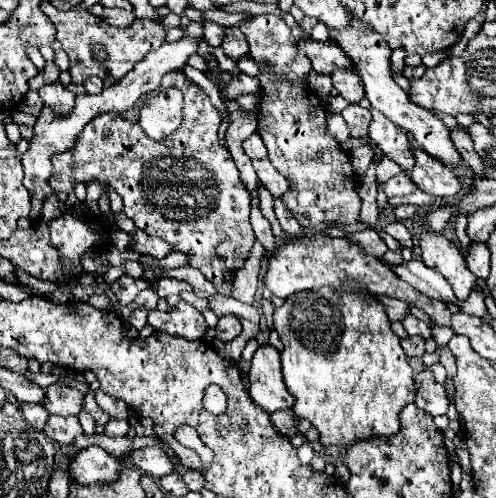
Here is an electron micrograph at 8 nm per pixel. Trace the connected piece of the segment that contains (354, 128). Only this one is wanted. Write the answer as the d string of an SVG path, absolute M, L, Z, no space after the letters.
M347 105L343 109L343 119L347 121L349 129L351 129L351 137L367 137L369 131L369 123L371 123L371 113L369 109L363 109L361 105Z

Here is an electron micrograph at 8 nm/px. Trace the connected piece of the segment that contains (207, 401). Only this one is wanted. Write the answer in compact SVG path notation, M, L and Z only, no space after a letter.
M211 385L211 387L207 387L207 391L205 391L203 405L205 405L205 409L207 409L209 413L219 415L219 413L225 411L225 395L219 391L219 387Z

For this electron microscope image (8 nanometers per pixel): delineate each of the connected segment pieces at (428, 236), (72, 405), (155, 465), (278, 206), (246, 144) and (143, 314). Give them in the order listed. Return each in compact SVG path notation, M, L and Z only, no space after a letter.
M421 233L419 251L421 251L421 261L427 267L439 271L453 287L455 297L459 301L465 301L473 291L477 279L469 271L457 245L439 233Z
M55 383L45 391L47 391L45 409L51 415L79 415L79 411L83 409L83 393L77 389Z
M147 447L143 451L133 451L133 463L135 467L139 467L151 477L163 477L175 471L171 459L159 447Z
M275 197L273 199L273 211L275 211L275 217L279 219L279 223L281 223L281 227L283 227L283 231L285 233L289 233L291 237L295 237L295 235L301 235L301 227L299 227L299 223L297 223L297 219L291 215L291 211L287 211L287 207L283 205L283 201L279 199L279 197Z
M259 135L247 137L247 139L243 141L243 149L245 149L245 153L247 153L251 159L255 159L255 157L263 159L263 157L267 157L267 149L263 147L263 141L259 139Z
M137 307L137 309L133 311L129 323L131 323L137 331L141 331L141 329L147 325L147 309L145 309L145 307Z

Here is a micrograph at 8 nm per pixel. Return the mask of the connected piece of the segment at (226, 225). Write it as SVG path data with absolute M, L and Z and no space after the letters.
M171 71L169 79L163 81L163 87L175 85L185 95L185 109L183 109L183 123L181 127L169 135L167 139L153 141L145 135L139 125L139 111L123 111L119 115L103 113L95 117L79 137L79 143L65 155L55 155L53 159L53 175L49 177L49 187L53 191L71 193L75 183L89 183L97 181L103 187L103 193L113 189L123 199L123 213L135 223L137 229L145 231L147 235L159 237L167 241L173 251L181 251L189 255L189 265L197 267L215 287L215 291L223 297L231 297L231 273L241 269L253 243L255 233L249 223L249 191L239 177L239 171L229 155L227 149L219 145L217 131L221 125L221 117L217 109L211 105L205 91L185 81L181 71Z

